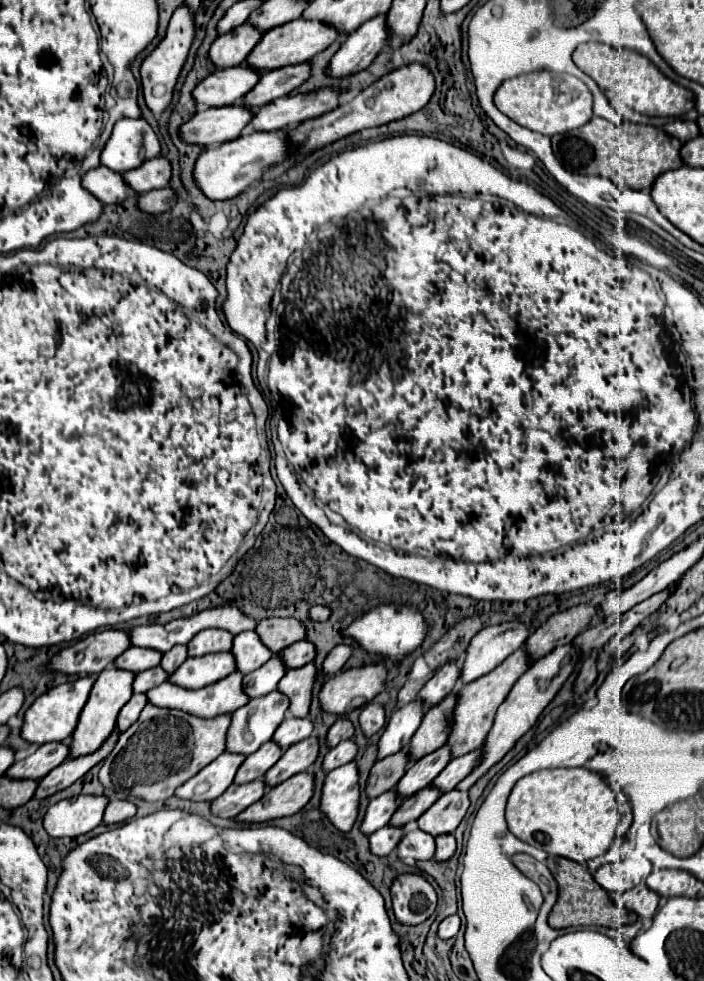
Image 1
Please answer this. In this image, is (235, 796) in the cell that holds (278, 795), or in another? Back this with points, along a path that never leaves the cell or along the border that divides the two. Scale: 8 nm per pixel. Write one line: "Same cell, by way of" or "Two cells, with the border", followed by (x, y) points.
Two cells, with the border (236, 819), (251, 804), (258, 802), (260, 797), (263, 797), (269, 788)

